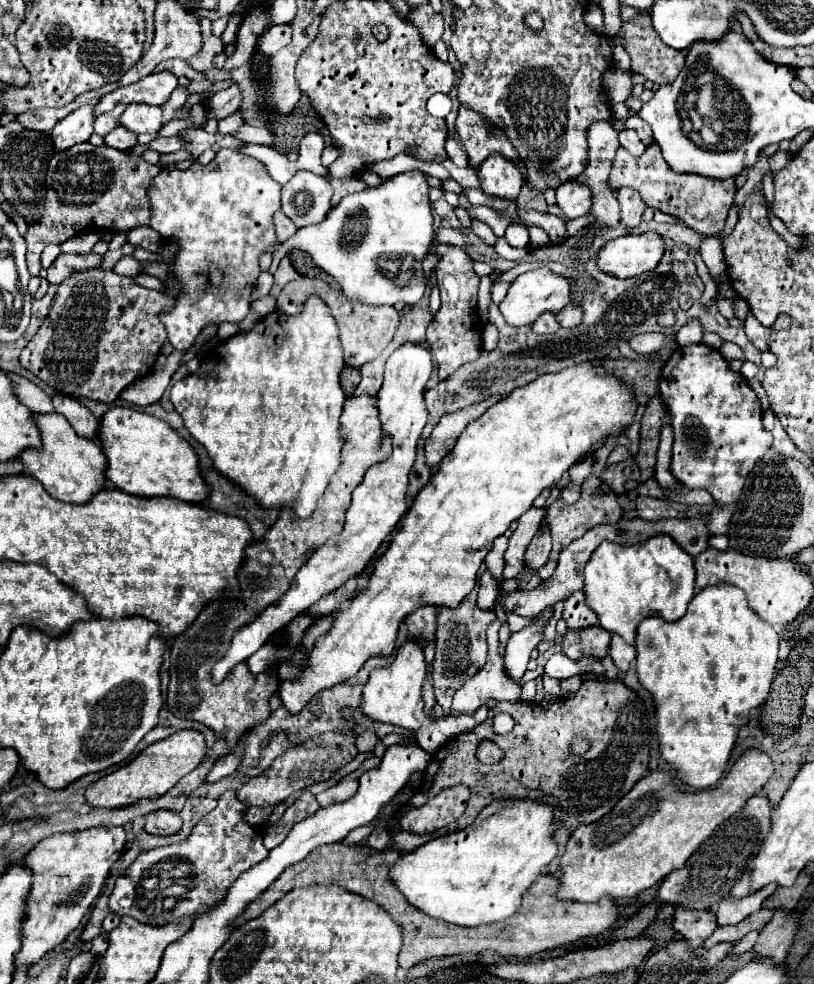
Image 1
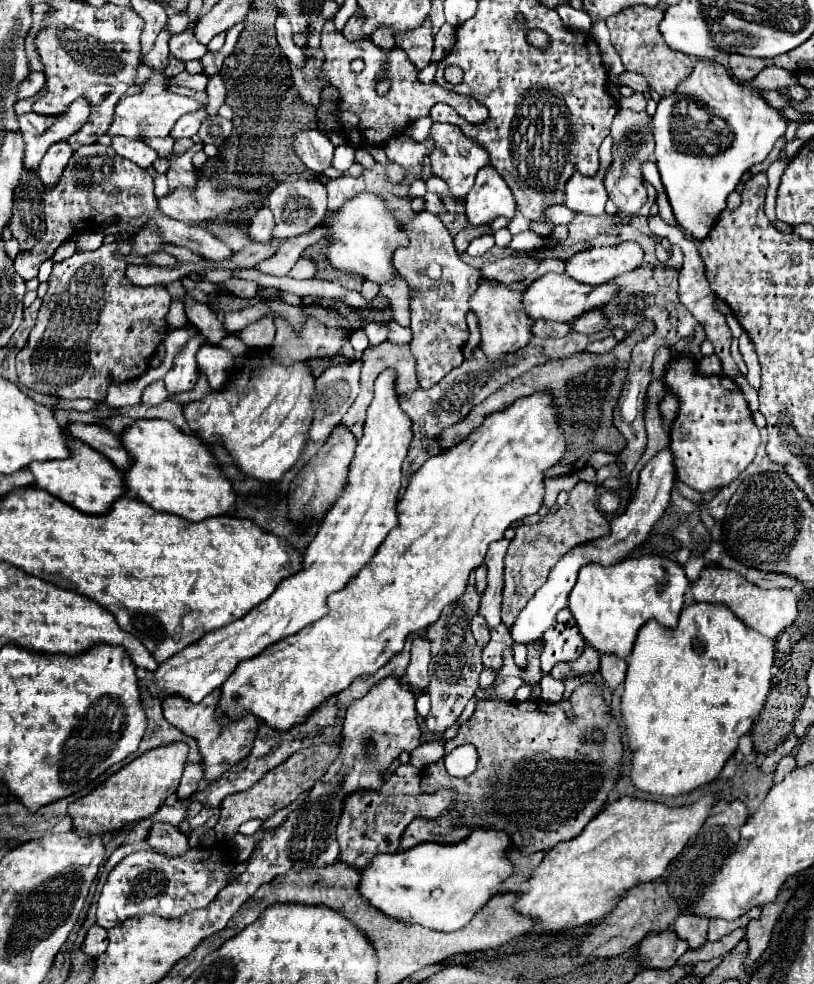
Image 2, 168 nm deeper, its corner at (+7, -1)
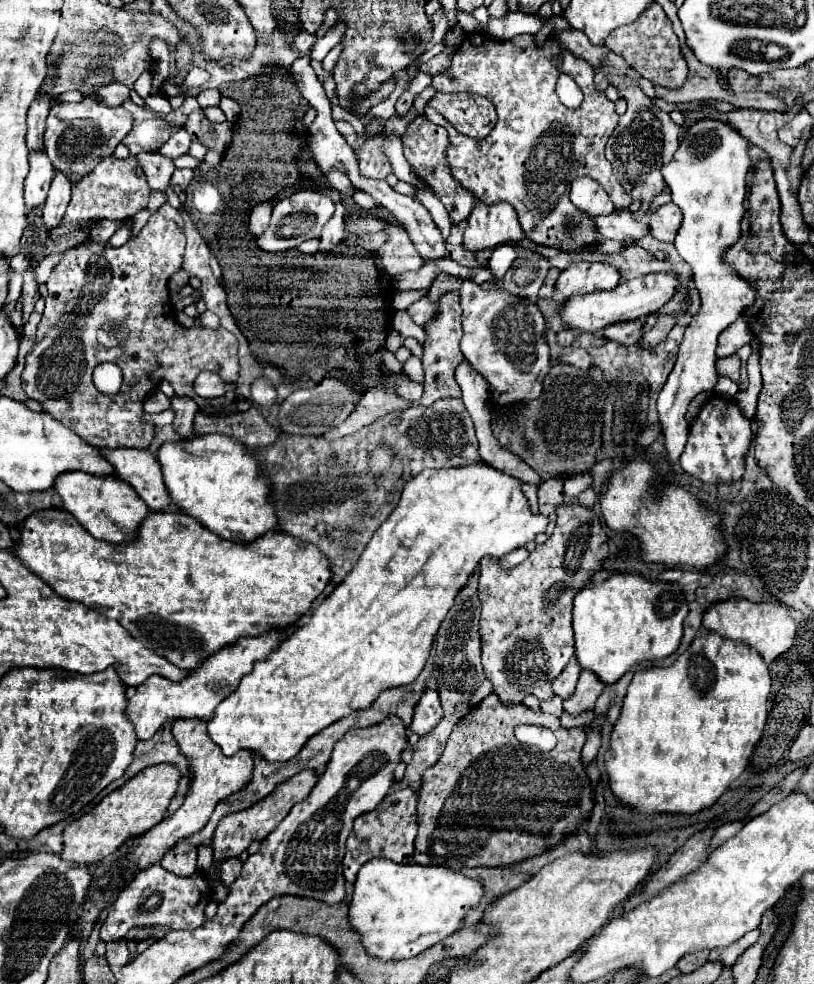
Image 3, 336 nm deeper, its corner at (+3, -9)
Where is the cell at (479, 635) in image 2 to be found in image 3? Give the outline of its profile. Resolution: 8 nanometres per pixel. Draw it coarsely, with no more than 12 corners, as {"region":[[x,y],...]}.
{"region":[[560,505],[514,569],[480,561],[482,667],[504,703],[554,695],[574,655],[550,621],[610,557],[592,509]]}

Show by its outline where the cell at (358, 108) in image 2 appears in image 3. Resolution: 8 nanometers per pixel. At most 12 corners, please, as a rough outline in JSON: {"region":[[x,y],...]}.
{"region":[[436,93],[428,105],[460,133],[484,139],[496,123],[480,95]]}

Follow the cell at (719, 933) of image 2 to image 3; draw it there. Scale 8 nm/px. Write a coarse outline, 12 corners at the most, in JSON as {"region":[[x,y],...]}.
{"region":[[758,929],[746,933],[730,947],[710,951],[710,961],[734,965],[758,937]]}

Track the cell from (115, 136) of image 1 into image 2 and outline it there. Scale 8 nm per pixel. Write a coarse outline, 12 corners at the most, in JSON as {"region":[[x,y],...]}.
{"region":[[114,137],[112,149],[142,169],[158,153],[140,139]]}

